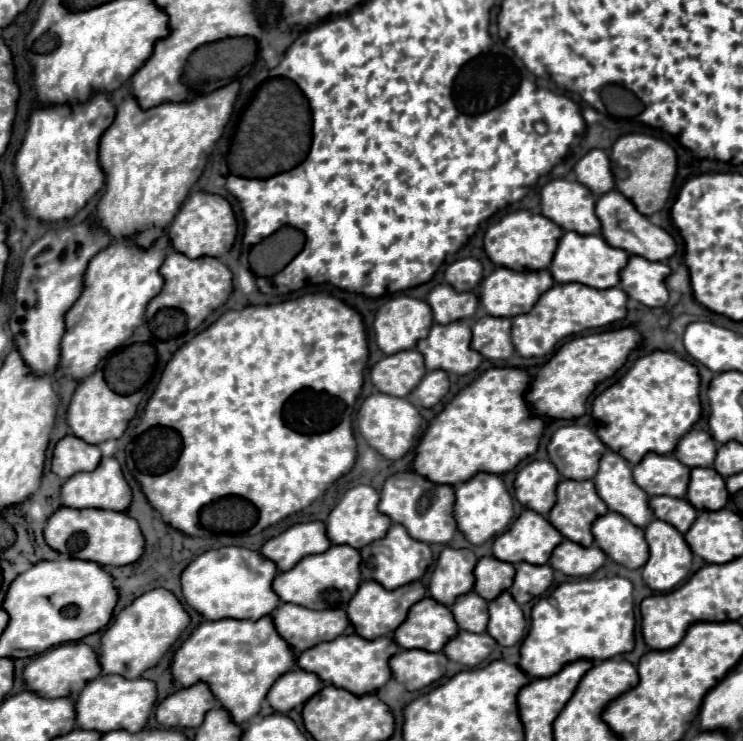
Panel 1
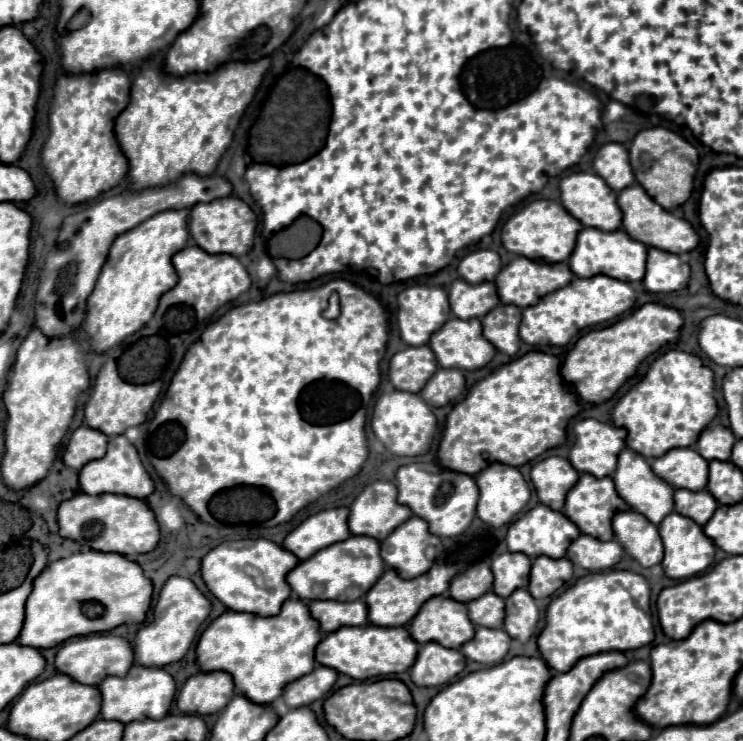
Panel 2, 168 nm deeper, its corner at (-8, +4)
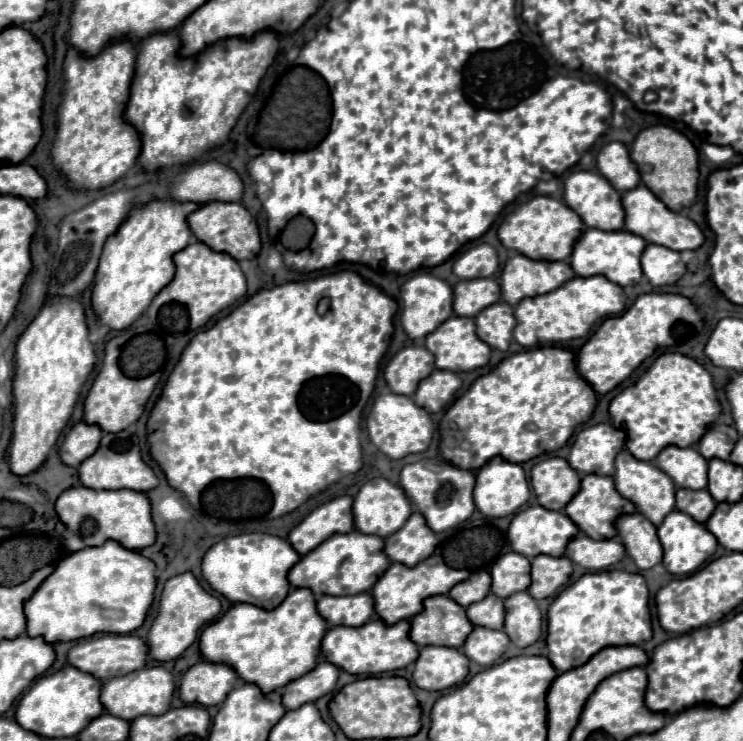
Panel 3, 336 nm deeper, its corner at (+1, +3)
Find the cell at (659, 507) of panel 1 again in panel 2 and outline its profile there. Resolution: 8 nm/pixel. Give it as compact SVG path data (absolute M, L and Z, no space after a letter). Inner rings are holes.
M676 489L674 491L674 511L696 521L698 525L706 525L708 519L714 515L718 503L716 499L706 491L688 491L688 489Z

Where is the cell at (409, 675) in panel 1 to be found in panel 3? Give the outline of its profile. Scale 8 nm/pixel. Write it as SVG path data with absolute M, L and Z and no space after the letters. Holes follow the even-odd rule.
M427 646L421 648L415 662L413 680L423 690L447 690L461 684L469 674L469 658L457 648Z

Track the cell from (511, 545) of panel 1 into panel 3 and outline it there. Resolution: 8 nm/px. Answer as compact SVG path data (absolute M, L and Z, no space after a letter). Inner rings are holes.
M529 506L525 510L521 510L519 514L515 514L515 518L511 520L509 526L509 542L513 546L515 552L527 556L527 558L535 558L539 554L549 554L549 556L563 556L567 544L579 534L581 530L577 528L577 524L565 514L565 512L555 512L555 510L547 510L543 506Z

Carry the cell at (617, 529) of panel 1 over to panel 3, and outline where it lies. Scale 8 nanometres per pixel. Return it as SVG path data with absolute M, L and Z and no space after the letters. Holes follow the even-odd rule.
M625 514L615 526L627 554L641 570L649 570L663 560L663 546L657 538L657 528L643 514Z

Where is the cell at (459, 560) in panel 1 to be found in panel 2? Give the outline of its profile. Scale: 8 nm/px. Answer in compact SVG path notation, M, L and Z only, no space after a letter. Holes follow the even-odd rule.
M480 561L468 567L468 571L462 571L460 575L456 575L450 583L448 593L452 599L460 603L468 603L472 599L478 599L486 591L490 591L492 581L494 577L492 577L490 565L486 561Z

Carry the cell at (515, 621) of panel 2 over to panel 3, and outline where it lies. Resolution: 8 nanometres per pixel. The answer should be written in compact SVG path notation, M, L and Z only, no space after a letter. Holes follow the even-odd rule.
M529 592L505 600L505 634L519 648L531 646L541 636L541 610Z

